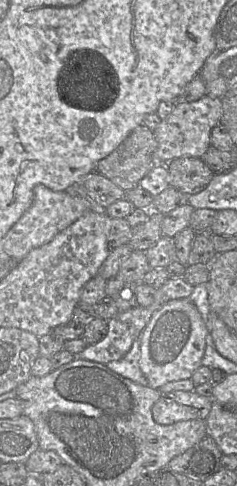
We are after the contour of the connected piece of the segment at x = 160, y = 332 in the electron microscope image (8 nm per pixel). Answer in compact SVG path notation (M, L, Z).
M175 299L166 302L152 315L141 334L139 366L148 381L147 386L159 389L168 382L192 378L193 373L202 366L201 361L208 341L209 331L206 323L191 299Z

